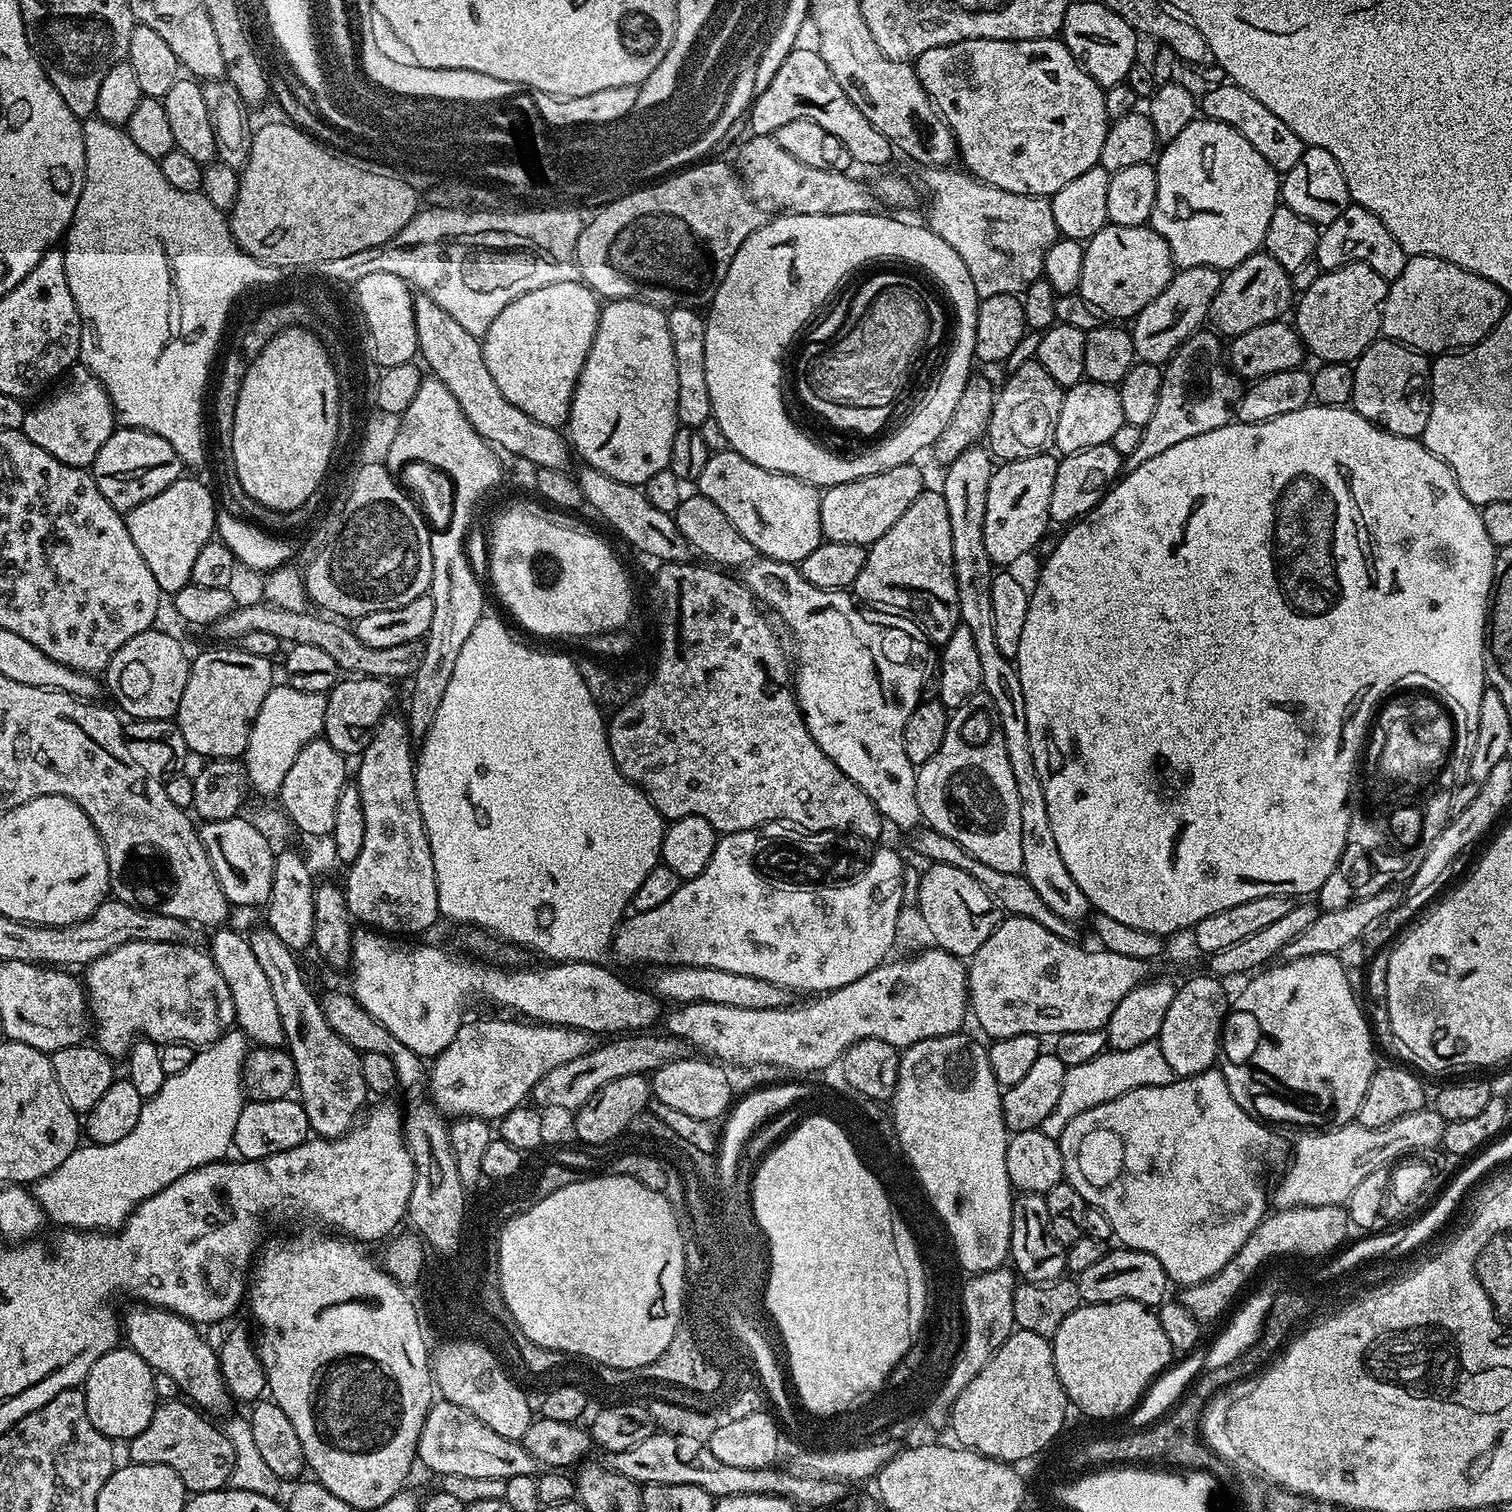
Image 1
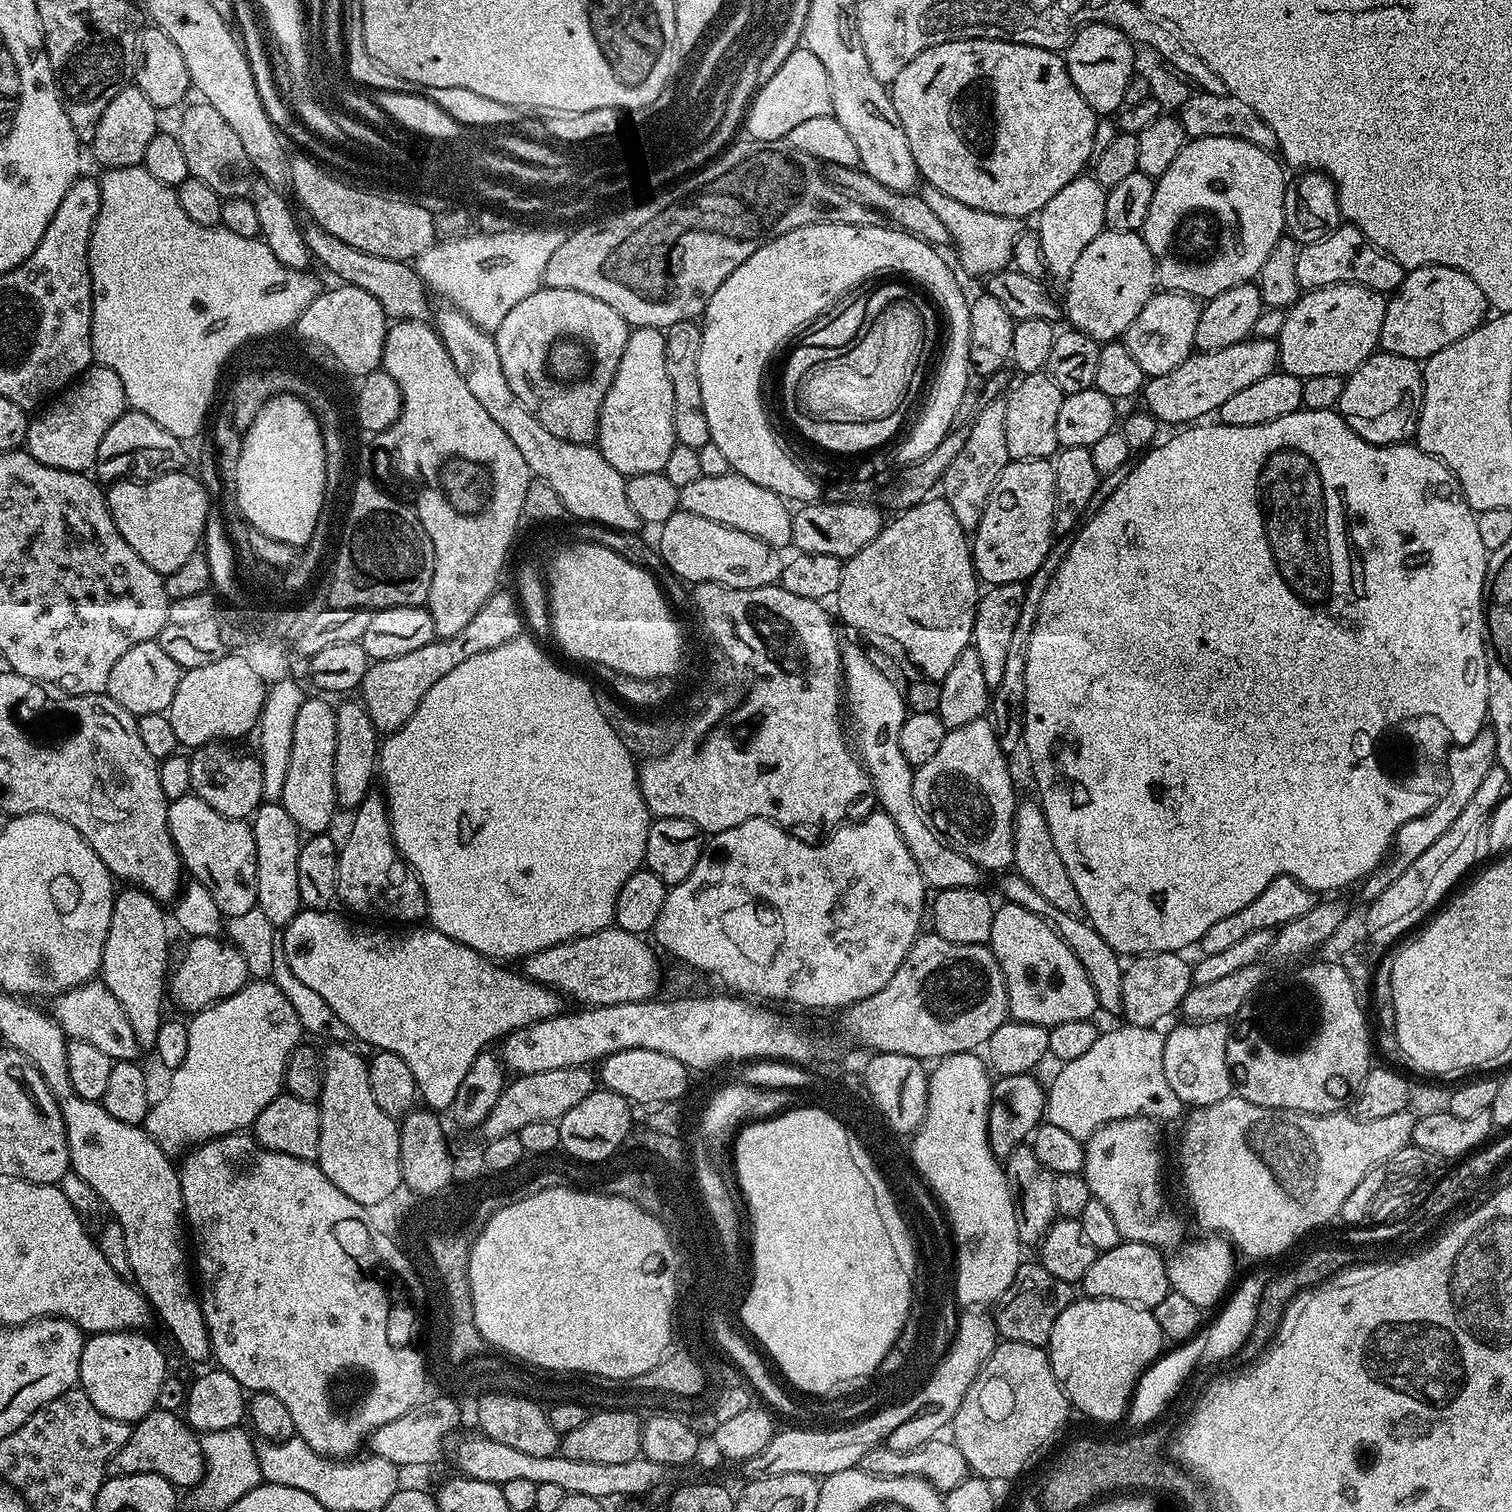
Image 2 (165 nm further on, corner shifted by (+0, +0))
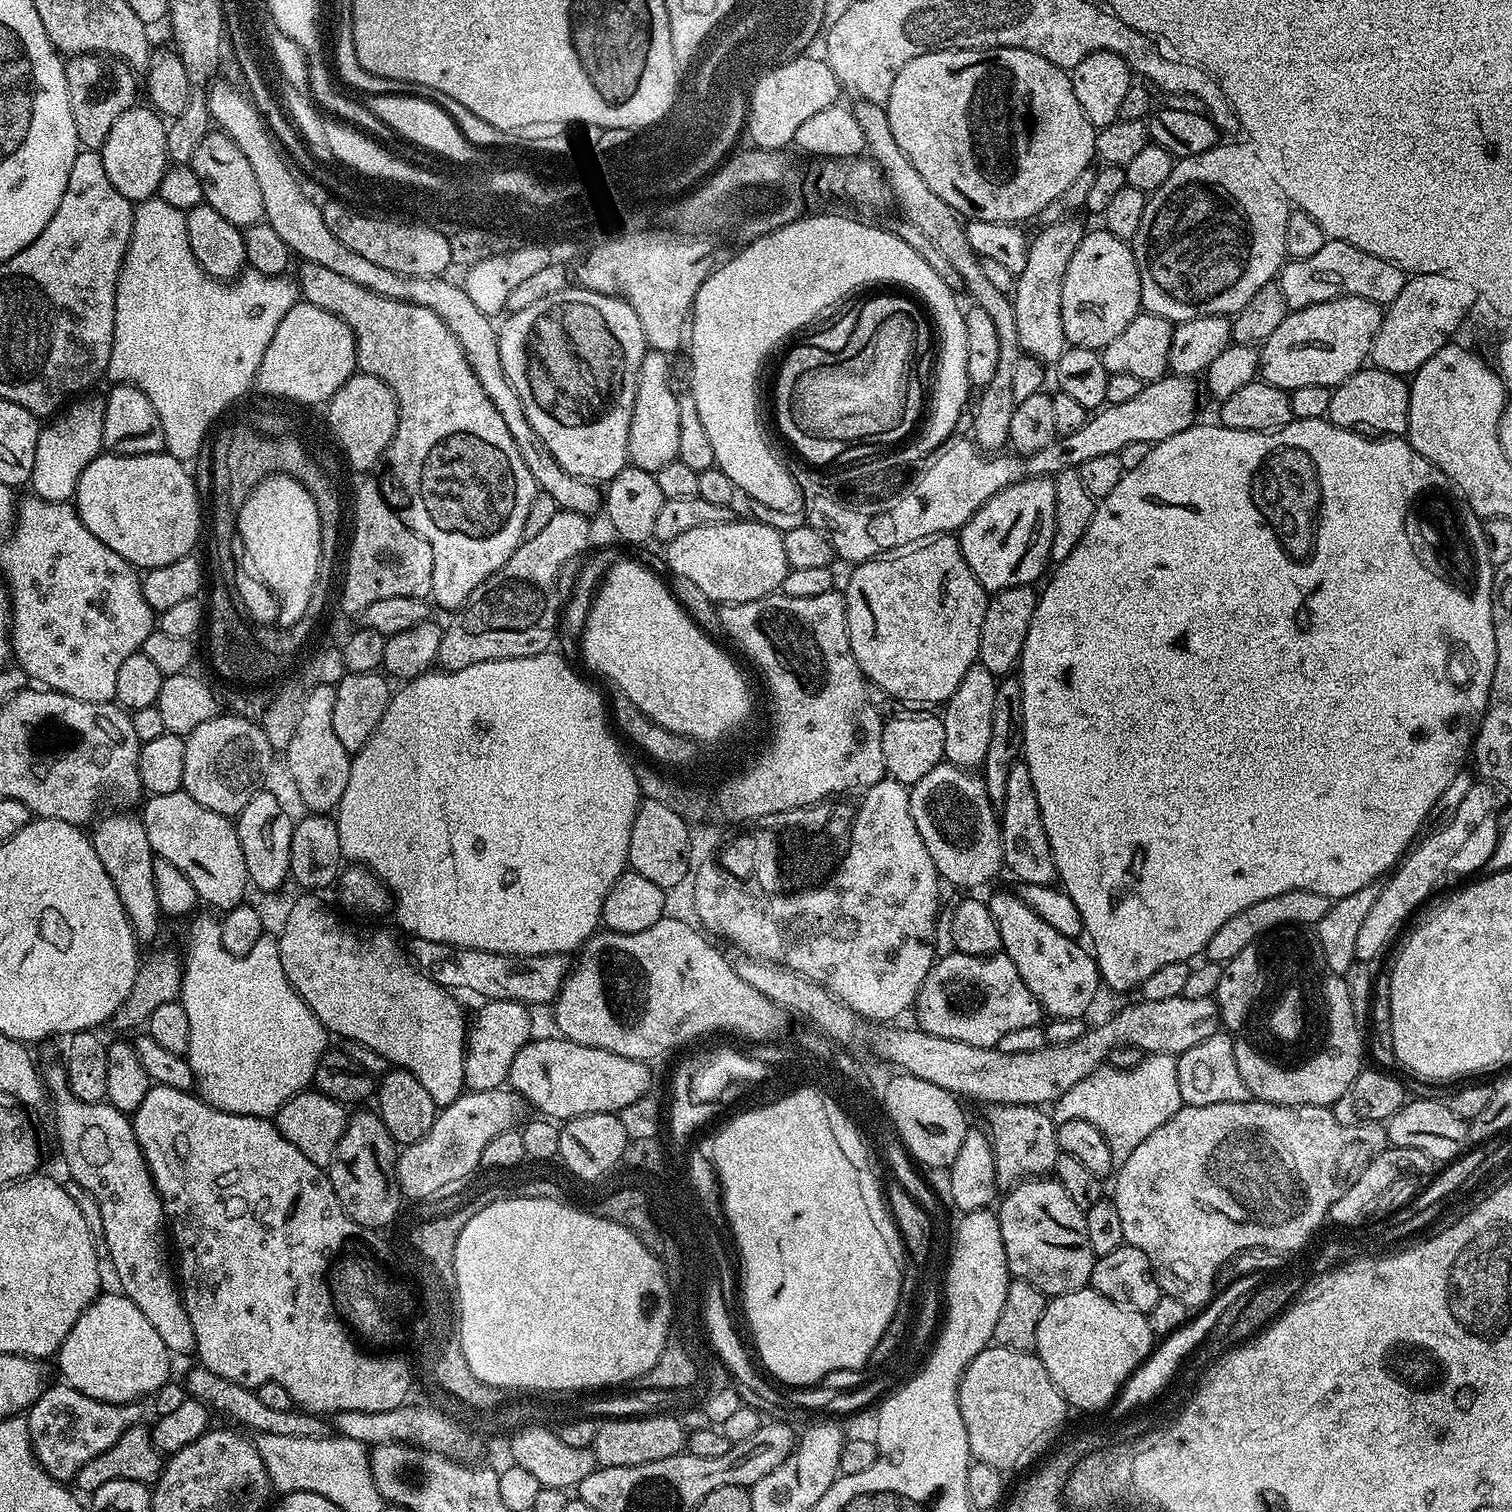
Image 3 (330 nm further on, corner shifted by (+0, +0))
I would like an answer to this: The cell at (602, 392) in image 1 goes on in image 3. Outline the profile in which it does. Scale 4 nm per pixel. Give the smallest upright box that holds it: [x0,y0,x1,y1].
[628,351,678,472]

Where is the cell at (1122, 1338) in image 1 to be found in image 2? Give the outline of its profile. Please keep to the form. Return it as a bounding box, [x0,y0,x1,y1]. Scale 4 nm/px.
[1046,1298,1165,1420]

